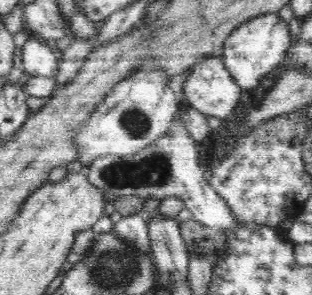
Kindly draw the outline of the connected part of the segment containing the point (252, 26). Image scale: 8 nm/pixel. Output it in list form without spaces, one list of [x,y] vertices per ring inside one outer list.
[[[263,16],[249,19],[245,24],[239,25],[227,37],[220,56],[236,85],[241,89],[253,89],[257,87],[261,77],[265,77],[285,61],[285,57],[289,55],[289,47],[291,31],[288,24],[281,17]]]

